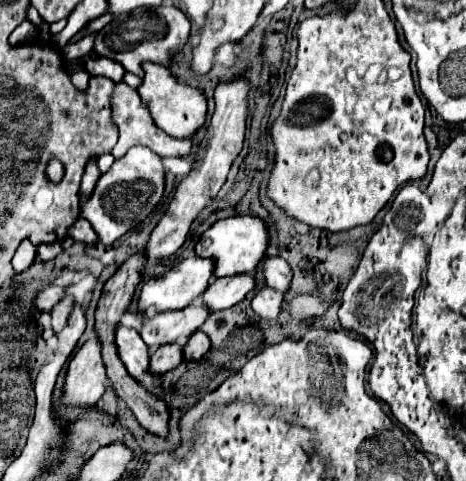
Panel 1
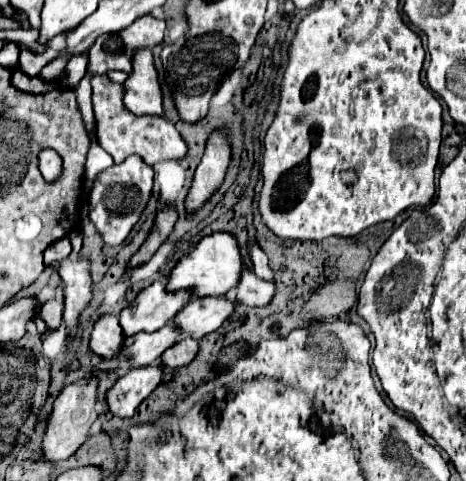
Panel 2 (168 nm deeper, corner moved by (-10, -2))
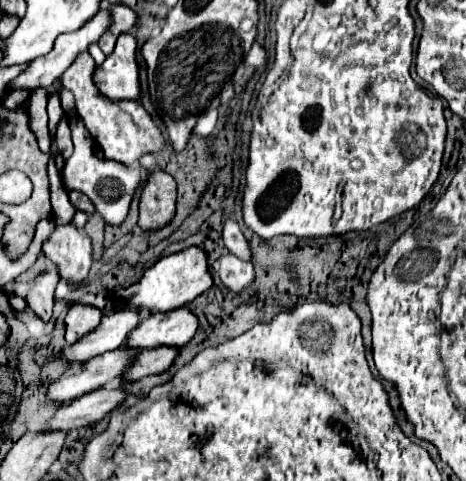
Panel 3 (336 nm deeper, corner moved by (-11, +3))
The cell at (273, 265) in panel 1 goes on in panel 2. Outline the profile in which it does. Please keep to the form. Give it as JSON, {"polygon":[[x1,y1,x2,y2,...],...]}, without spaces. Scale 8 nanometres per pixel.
{"polygon":[[249,244,247,246,247,254,249,254,249,260,251,260,251,268,253,272,263,278,263,280,273,280,273,272,269,268,269,260,267,260,267,254,257,246,257,244]]}

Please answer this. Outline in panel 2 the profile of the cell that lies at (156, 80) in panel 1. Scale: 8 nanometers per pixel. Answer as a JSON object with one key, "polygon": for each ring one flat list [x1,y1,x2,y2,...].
{"polygon":[[151,48,135,50,133,70,123,82,123,104,137,116,163,116,161,88,157,82,157,70,153,66]]}

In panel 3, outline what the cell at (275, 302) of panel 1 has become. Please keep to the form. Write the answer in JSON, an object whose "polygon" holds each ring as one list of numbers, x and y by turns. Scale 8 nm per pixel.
{"polygon":[[224,255,218,259,216,263,216,273,220,275,222,283,232,289,234,293,242,293,244,289,248,289,254,279,256,279,256,271,254,265,250,261,242,261,236,255]]}

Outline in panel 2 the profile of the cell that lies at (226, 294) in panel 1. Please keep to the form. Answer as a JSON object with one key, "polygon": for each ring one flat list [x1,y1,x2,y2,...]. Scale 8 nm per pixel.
{"polygon":[[211,296,211,298,195,298,179,314,175,314,173,324,193,340,203,338,209,332,215,332,223,320,227,320,237,302,231,302,231,296]]}

